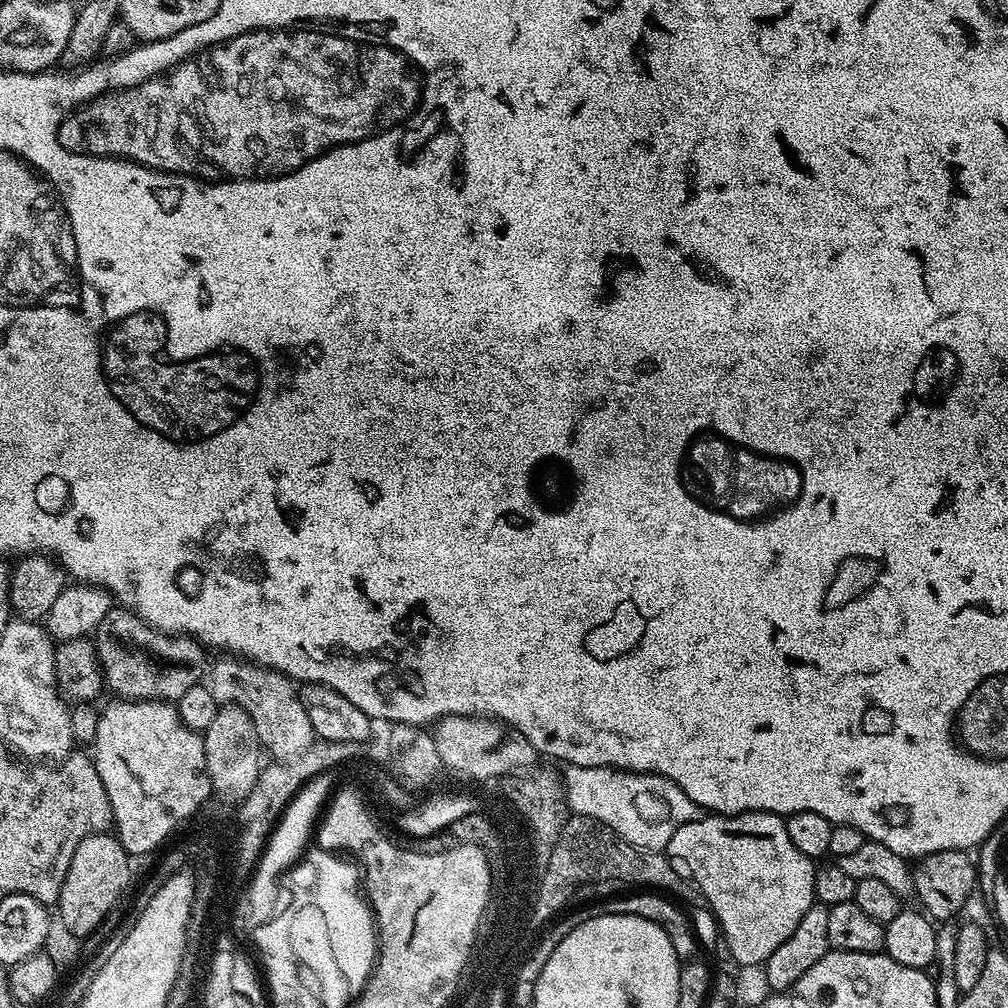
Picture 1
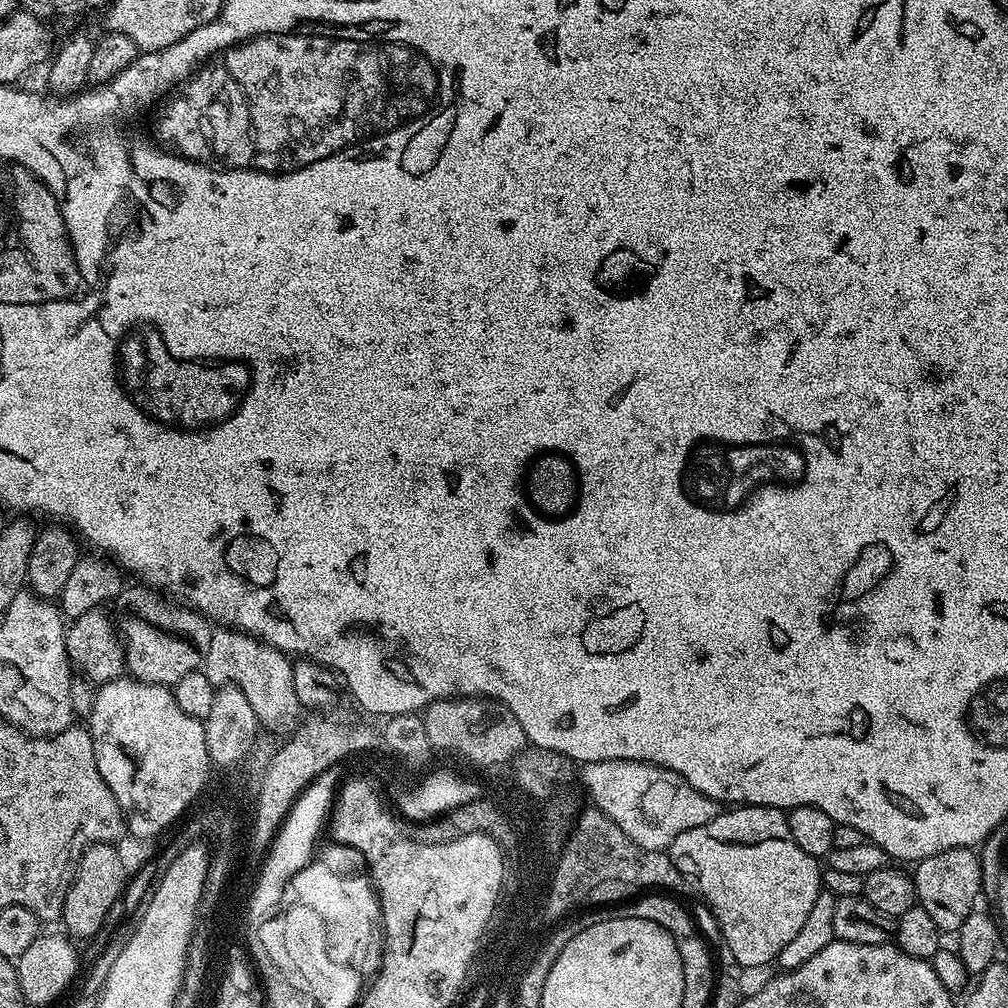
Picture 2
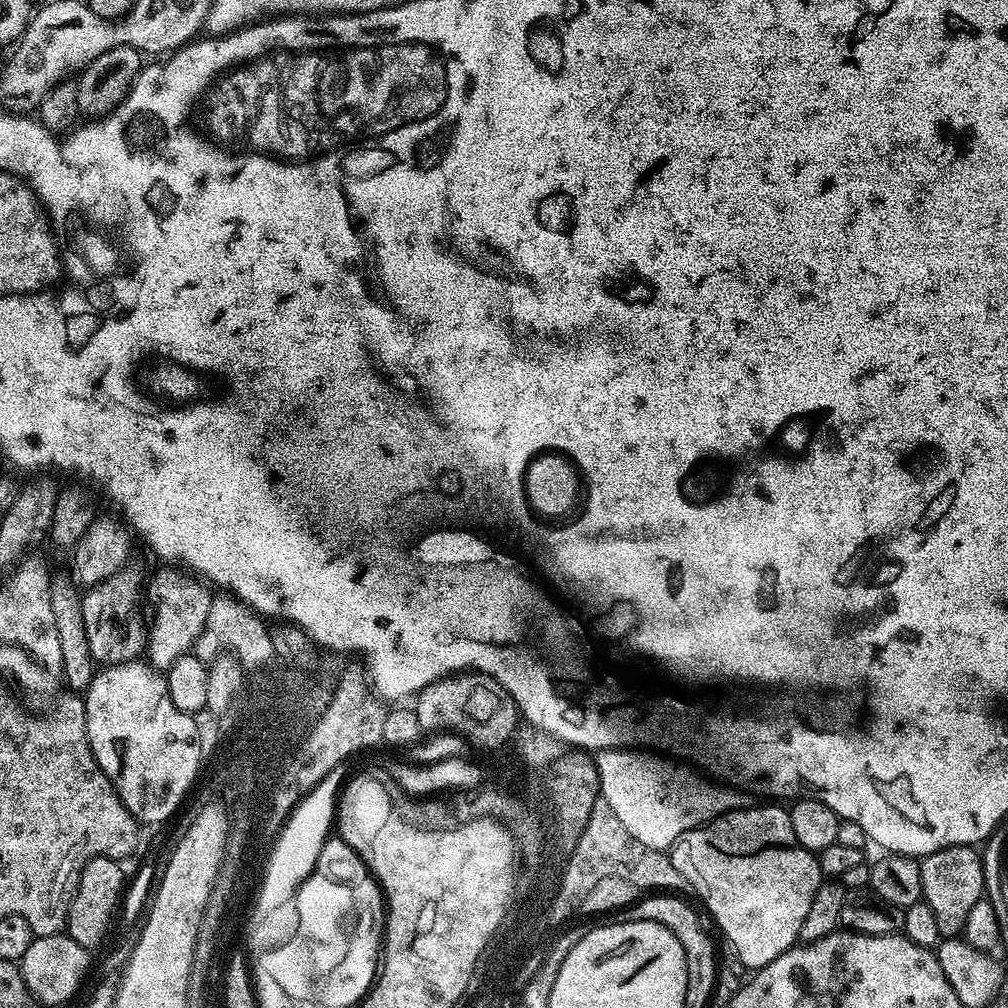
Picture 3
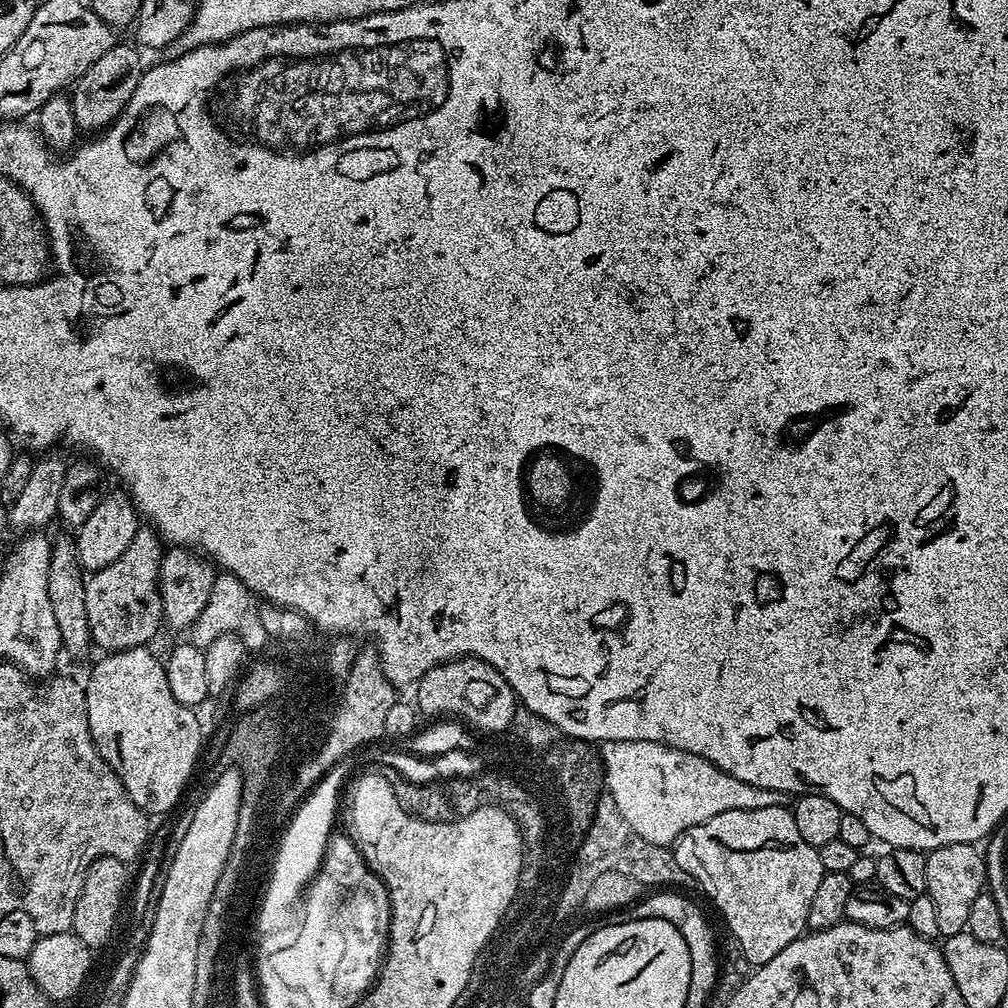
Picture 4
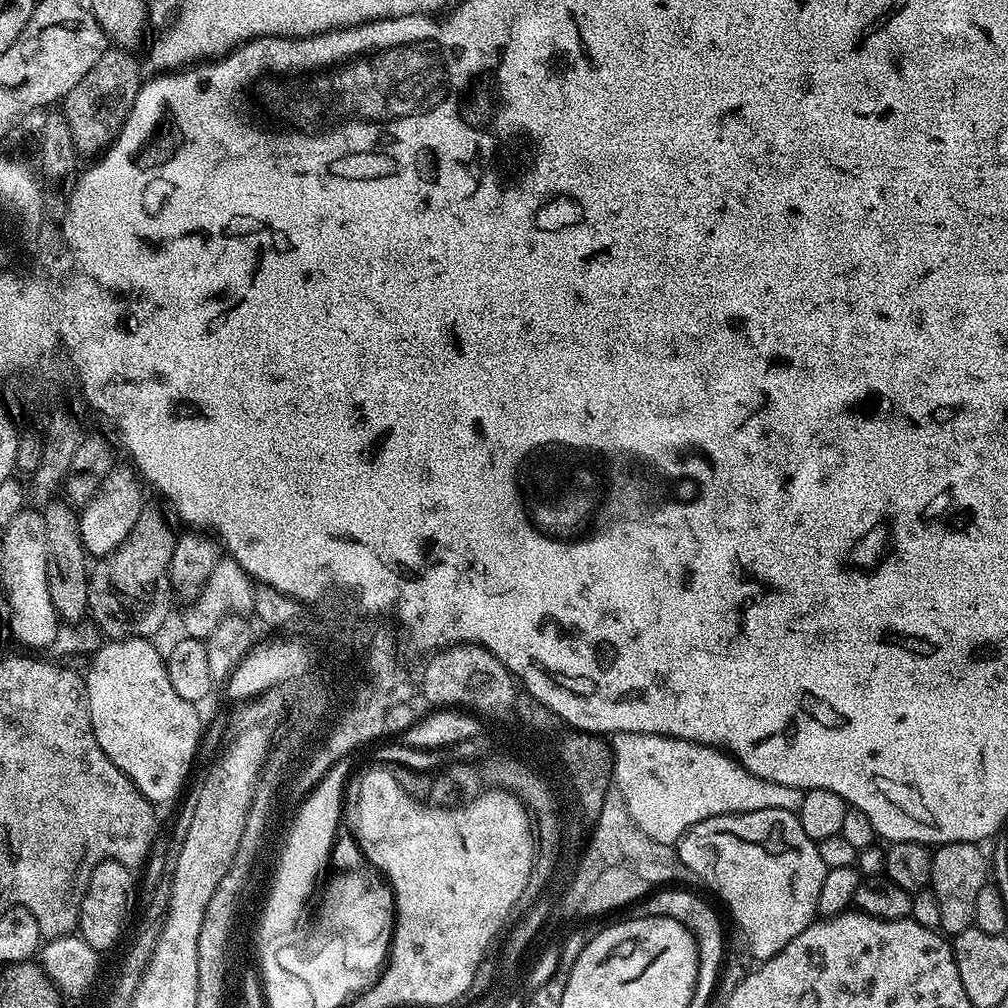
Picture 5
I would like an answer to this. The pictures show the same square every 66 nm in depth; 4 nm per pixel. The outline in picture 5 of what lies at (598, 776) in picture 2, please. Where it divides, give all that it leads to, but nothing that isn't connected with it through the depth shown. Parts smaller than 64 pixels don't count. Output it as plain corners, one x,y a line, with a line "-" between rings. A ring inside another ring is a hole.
613,732
610,745
614,787
622,794
630,818
654,842
675,845
688,829
711,816
735,816
738,812
754,810
790,810
799,813
802,806
804,792
801,789
758,778
729,753
711,748
709,744
679,740
673,736

